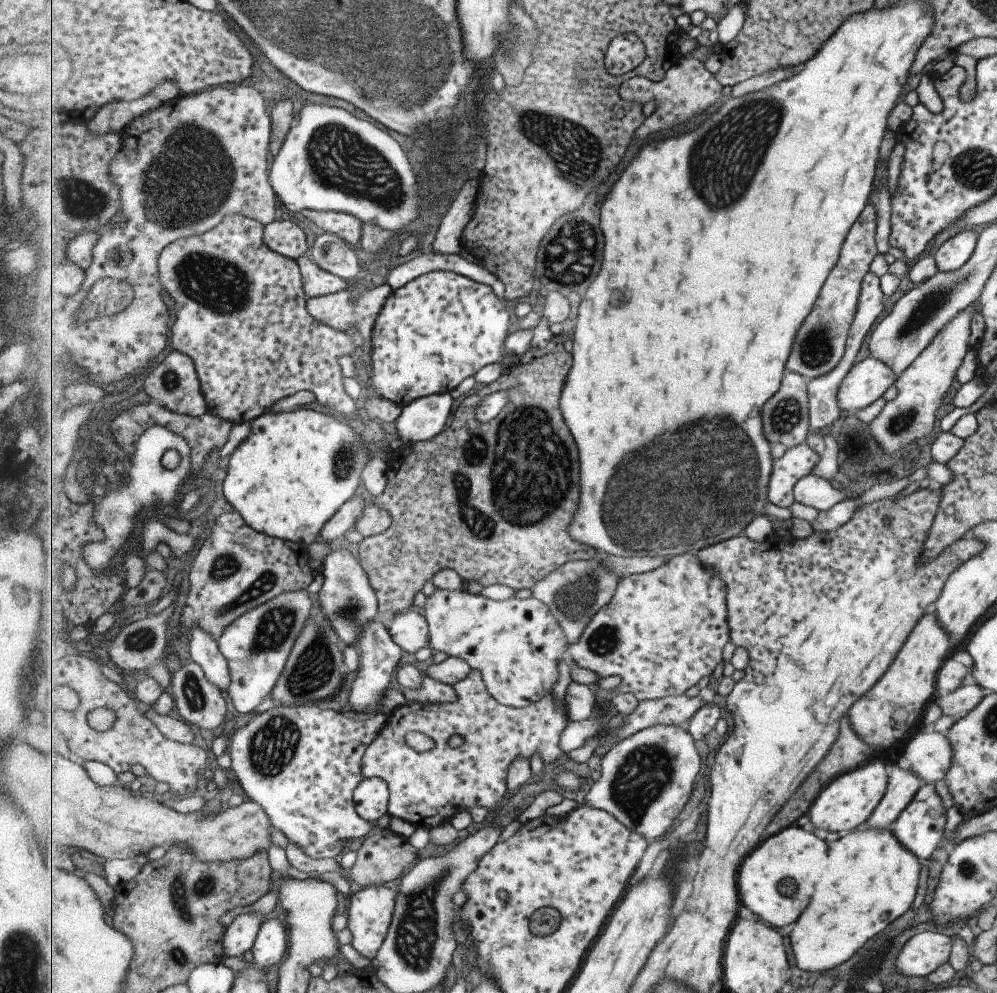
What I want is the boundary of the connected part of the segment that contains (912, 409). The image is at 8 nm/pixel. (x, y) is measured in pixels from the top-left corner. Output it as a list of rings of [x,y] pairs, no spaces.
[[[978,301],[958,312],[932,337],[930,344],[897,378],[897,397],[888,401],[882,412],[869,423],[870,432],[874,434],[874,438],[878,438],[880,446],[887,453],[894,456],[910,442],[931,437],[936,422],[936,410],[943,405],[942,398],[952,386],[956,370],[968,354],[971,324],[977,313],[981,314],[981,304]]]

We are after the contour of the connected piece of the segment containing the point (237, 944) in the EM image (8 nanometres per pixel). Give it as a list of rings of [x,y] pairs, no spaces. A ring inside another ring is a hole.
[[[239,915],[229,926],[225,936],[225,956],[242,957],[252,951],[263,927],[263,916]]]

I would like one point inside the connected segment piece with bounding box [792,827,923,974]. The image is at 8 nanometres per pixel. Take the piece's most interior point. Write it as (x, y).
(873, 879)

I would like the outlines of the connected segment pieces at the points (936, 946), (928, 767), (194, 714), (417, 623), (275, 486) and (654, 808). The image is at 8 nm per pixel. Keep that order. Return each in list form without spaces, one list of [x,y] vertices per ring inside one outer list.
[[[922,932],[914,935],[900,950],[895,963],[904,976],[928,976],[949,962],[953,938],[947,932]]]
[[[924,729],[907,742],[902,758],[904,765],[923,782],[935,783],[945,778],[951,767],[952,743],[945,734]]]
[[[196,661],[182,667],[175,674],[173,678],[173,695],[182,718],[196,729],[208,728],[208,730],[216,730],[228,718],[228,700],[224,696],[224,691],[209,679],[205,668],[202,668],[202,665]]]
[[[410,610],[396,616],[391,628],[392,636],[406,652],[418,654],[431,644],[429,620],[418,610]]]
[[[300,408],[292,412],[267,413],[252,422],[252,432],[230,456],[224,481],[227,500],[258,532],[307,546],[321,540],[330,519],[358,492],[363,472],[373,457],[373,446],[347,422],[318,410]]]
[[[658,725],[637,732],[614,746],[603,758],[601,772],[600,780],[593,786],[587,786],[587,790],[581,796],[584,797],[585,803],[614,813],[614,816],[628,828],[643,834],[649,842],[652,842],[664,836],[674,826],[676,818],[690,802],[696,787],[696,778],[702,772],[702,756],[696,748],[696,738],[688,726]]]

